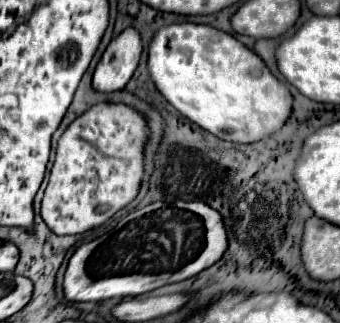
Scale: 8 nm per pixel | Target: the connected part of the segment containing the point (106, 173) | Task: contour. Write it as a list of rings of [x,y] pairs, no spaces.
[[[97,104],[63,132],[49,184],[41,202],[41,218],[55,234],[81,234],[101,226],[117,210],[127,206],[143,178],[145,120],[121,104]]]

